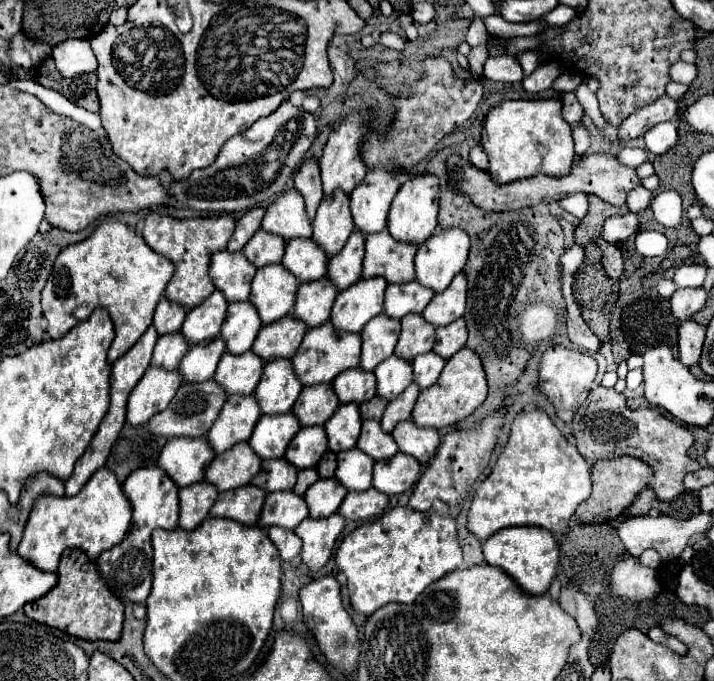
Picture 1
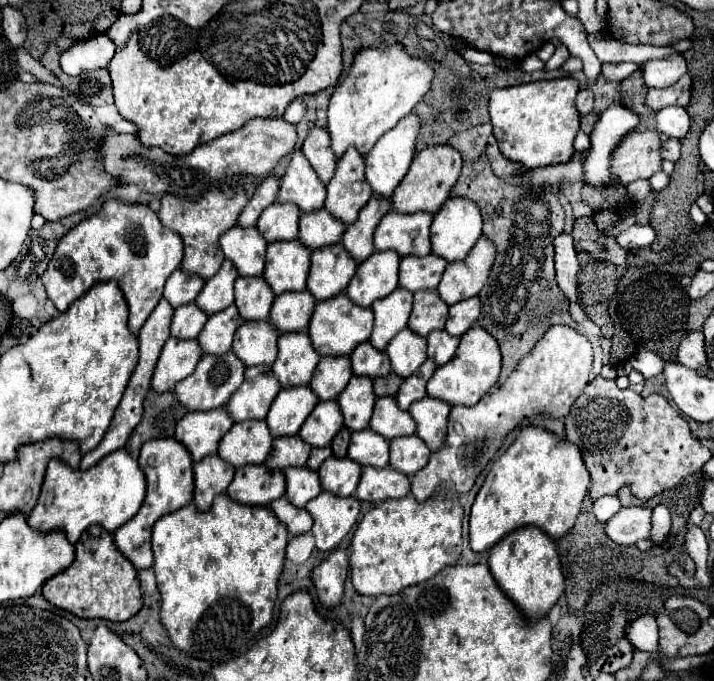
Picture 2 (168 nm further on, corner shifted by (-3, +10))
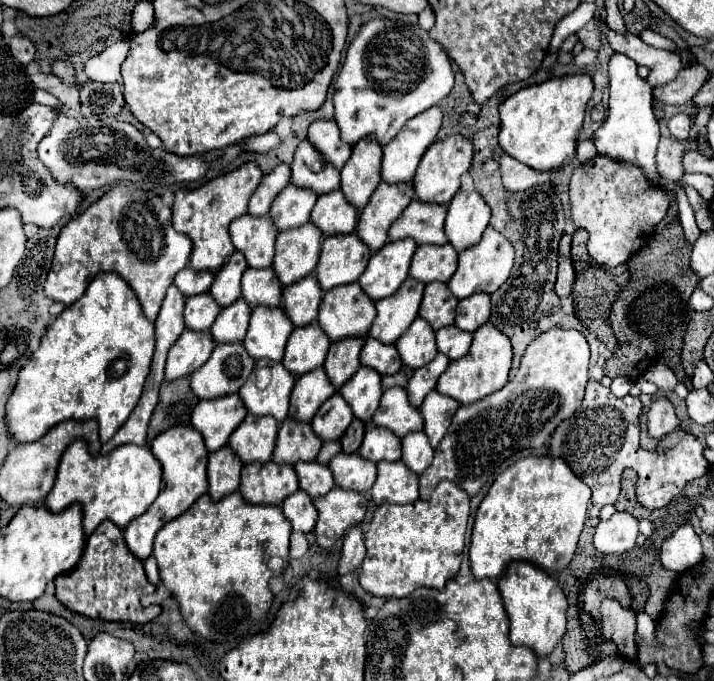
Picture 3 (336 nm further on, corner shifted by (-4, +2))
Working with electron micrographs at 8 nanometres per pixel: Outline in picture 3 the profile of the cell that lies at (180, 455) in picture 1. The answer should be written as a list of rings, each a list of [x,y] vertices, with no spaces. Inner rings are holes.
[[[239,395],[219,397],[215,401],[199,401],[191,413],[191,427],[203,435],[209,453],[227,445],[229,435],[245,419],[247,411]]]

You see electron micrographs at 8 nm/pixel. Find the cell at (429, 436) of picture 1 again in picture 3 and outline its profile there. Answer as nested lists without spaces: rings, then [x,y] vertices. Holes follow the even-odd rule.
[[[431,391],[423,405],[419,407],[421,411],[421,417],[425,421],[425,435],[429,437],[429,443],[433,449],[437,449],[439,441],[443,439],[443,435],[447,433],[447,427],[457,411],[459,403],[453,401],[451,397],[445,397],[445,395],[439,395],[437,391]]]

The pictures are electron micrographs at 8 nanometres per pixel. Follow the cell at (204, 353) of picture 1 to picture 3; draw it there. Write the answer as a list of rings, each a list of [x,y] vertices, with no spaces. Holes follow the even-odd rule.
[[[241,299],[229,307],[223,307],[211,325],[211,337],[215,343],[239,343],[245,337],[249,325],[251,307]]]

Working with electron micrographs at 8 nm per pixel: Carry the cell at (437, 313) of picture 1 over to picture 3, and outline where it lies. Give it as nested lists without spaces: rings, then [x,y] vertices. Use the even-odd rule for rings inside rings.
[[[487,227],[483,233],[483,239],[475,247],[471,247],[459,255],[459,267],[457,267],[455,275],[451,277],[451,281],[447,283],[449,291],[459,301],[467,299],[469,295],[475,295],[475,293],[487,293],[487,295],[495,293],[509,279],[509,273],[513,267],[513,255],[515,255],[515,251],[513,251],[511,243],[499,231]]]

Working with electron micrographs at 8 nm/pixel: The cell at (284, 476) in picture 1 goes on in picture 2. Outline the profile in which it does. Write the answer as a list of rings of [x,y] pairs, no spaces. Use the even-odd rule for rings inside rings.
[[[290,435],[290,437],[276,437],[272,451],[266,459],[266,467],[270,469],[286,469],[290,465],[302,467],[308,461],[310,455],[310,445],[300,439],[300,435]]]

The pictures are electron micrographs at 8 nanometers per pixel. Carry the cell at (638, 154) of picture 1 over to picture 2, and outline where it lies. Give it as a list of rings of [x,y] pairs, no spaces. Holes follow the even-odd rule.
[[[668,139],[662,145],[662,157],[676,163],[680,157],[680,139]]]

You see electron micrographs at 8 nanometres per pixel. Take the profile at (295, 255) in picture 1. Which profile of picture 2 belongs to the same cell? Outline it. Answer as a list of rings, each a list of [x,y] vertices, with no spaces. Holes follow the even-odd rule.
[[[322,207],[322,209],[300,215],[298,239],[314,251],[314,249],[322,249],[326,245],[340,243],[344,229],[346,229],[346,225],[340,219],[330,217],[330,213],[326,213],[326,207]]]

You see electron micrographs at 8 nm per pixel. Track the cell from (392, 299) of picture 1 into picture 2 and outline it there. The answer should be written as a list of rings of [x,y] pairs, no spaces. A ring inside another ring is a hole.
[[[434,253],[426,257],[404,257],[400,263],[400,287],[414,291],[436,289],[446,269],[444,257]]]

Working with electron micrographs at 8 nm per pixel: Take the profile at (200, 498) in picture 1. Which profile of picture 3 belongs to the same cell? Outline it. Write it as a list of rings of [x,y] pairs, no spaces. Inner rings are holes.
[[[227,445],[215,453],[209,453],[207,481],[209,481],[209,497],[213,501],[219,501],[221,497],[231,495],[239,489],[241,467],[243,463]]]

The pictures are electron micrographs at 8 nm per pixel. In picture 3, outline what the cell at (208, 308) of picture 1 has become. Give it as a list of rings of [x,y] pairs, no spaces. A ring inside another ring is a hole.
[[[235,251],[231,255],[231,259],[227,261],[227,265],[223,265],[223,269],[215,275],[215,281],[213,281],[211,289],[209,289],[209,295],[221,307],[227,307],[227,305],[235,303],[241,297],[239,281],[241,281],[241,275],[243,275],[245,269],[247,269],[245,257],[239,251]]]

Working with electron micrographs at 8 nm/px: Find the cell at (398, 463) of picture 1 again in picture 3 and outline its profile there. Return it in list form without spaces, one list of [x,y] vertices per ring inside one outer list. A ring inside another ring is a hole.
[[[423,431],[419,433],[411,433],[407,437],[401,439],[401,447],[403,447],[403,457],[401,461],[417,475],[421,475],[433,461],[433,449],[425,437]]]

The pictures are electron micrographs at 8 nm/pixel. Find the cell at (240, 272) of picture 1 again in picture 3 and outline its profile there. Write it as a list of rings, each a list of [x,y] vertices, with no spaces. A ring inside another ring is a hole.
[[[269,215],[263,217],[239,217],[229,227],[231,243],[237,251],[245,255],[245,261],[253,269],[271,267],[275,255],[277,229],[273,227]]]

